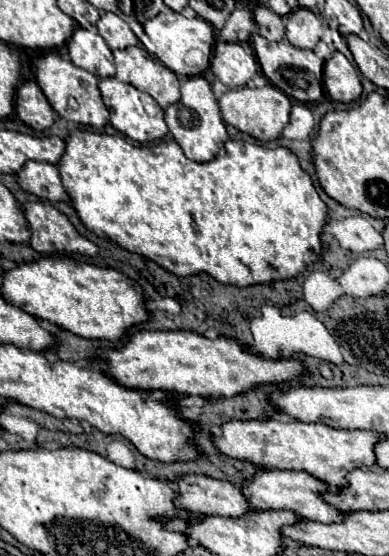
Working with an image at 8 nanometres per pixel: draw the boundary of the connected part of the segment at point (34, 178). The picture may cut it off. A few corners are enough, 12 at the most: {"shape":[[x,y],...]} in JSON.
{"shape":[[28,160],[20,188],[50,200],[68,200],[56,164]]}

